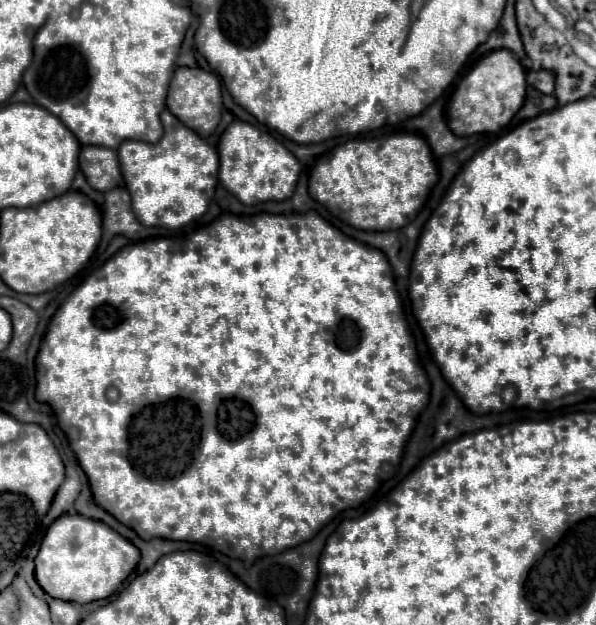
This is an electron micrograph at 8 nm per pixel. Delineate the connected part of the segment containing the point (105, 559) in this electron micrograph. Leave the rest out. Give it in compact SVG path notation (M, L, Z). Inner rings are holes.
M63 514L47 528L35 558L35 578L49 596L85 604L111 596L129 578L137 562L137 546L107 524L81 514Z

